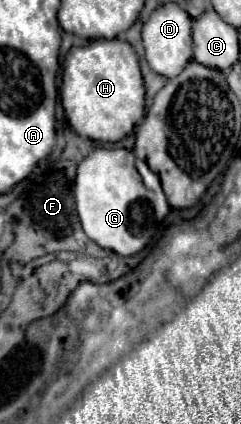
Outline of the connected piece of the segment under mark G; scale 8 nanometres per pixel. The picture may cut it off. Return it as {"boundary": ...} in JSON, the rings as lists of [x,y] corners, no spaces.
{"boundary":[[[97,147],[93,149],[79,165],[77,165],[77,177],[75,177],[75,205],[77,215],[81,219],[85,235],[95,241],[103,249],[111,249],[123,257],[139,253],[149,241],[151,235],[155,235],[157,227],[169,213],[169,203],[163,195],[157,195],[155,191],[147,189],[141,181],[141,175],[135,169],[135,155],[127,149],[107,149]]]}

